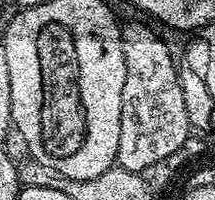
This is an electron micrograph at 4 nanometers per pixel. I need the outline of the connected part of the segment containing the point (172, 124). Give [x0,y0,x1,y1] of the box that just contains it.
[117,21,193,175]

